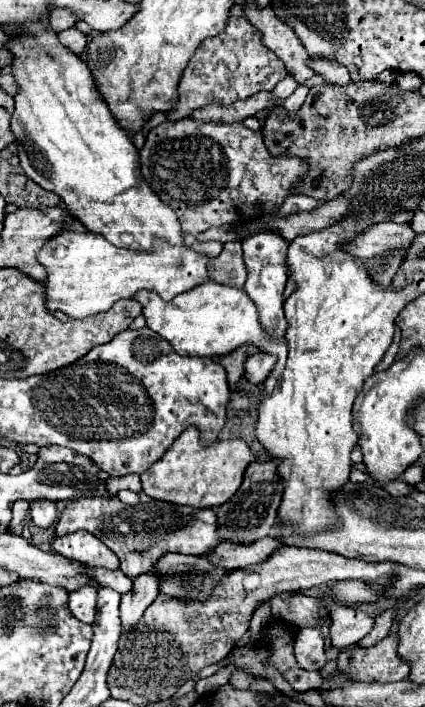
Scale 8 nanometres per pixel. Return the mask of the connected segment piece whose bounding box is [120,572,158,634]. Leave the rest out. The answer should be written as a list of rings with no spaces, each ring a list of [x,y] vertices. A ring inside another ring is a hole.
[[[146,572],[134,578],[132,590],[128,594],[122,594],[120,604],[124,634],[142,618],[144,610],[156,600],[156,596],[158,596],[158,576],[154,576],[154,572]]]

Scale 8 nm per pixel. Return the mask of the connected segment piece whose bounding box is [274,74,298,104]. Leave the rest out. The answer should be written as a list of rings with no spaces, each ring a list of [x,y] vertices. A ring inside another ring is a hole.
[[[288,74],[284,80],[280,80],[278,86],[274,88],[274,96],[276,96],[276,100],[278,100],[276,104],[282,104],[282,102],[284,102],[292,92],[294,92],[296,86],[298,86],[298,82],[296,82],[290,74]]]

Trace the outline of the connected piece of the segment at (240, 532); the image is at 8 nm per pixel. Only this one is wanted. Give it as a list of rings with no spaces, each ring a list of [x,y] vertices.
[[[268,460],[264,464],[252,462],[244,472],[244,482],[236,496],[226,504],[216,508],[218,516],[218,538],[222,542],[232,544],[254,544],[254,540],[262,540],[270,534],[270,528],[276,524],[278,506],[282,500],[282,482],[276,472],[276,460]]]

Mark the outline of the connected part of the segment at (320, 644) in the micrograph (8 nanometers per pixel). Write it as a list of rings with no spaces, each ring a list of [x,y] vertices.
[[[300,628],[294,638],[294,656],[304,670],[322,670],[326,664],[324,636],[318,628]]]

